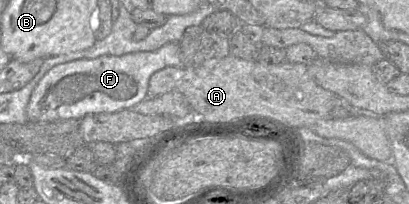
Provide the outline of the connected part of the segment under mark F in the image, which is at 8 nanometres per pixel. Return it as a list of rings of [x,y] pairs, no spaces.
[[[179,42],[167,43],[156,51],[103,55],[58,64],[33,89],[26,109],[28,122],[80,119],[88,114],[130,109],[148,97],[150,77],[171,66],[181,66]]]

